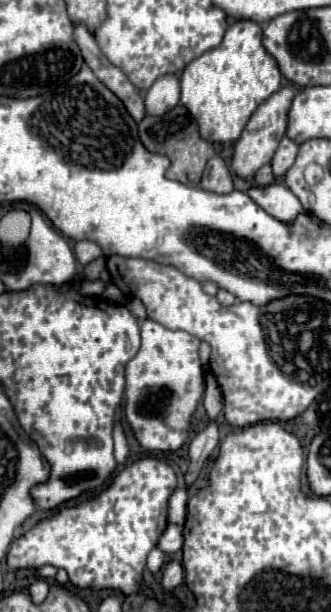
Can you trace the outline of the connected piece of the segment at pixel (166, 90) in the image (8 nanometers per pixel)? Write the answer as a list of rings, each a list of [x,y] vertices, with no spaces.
[[[167,74],[147,90],[145,108],[147,116],[163,116],[167,110],[179,104],[179,80],[173,74]]]

